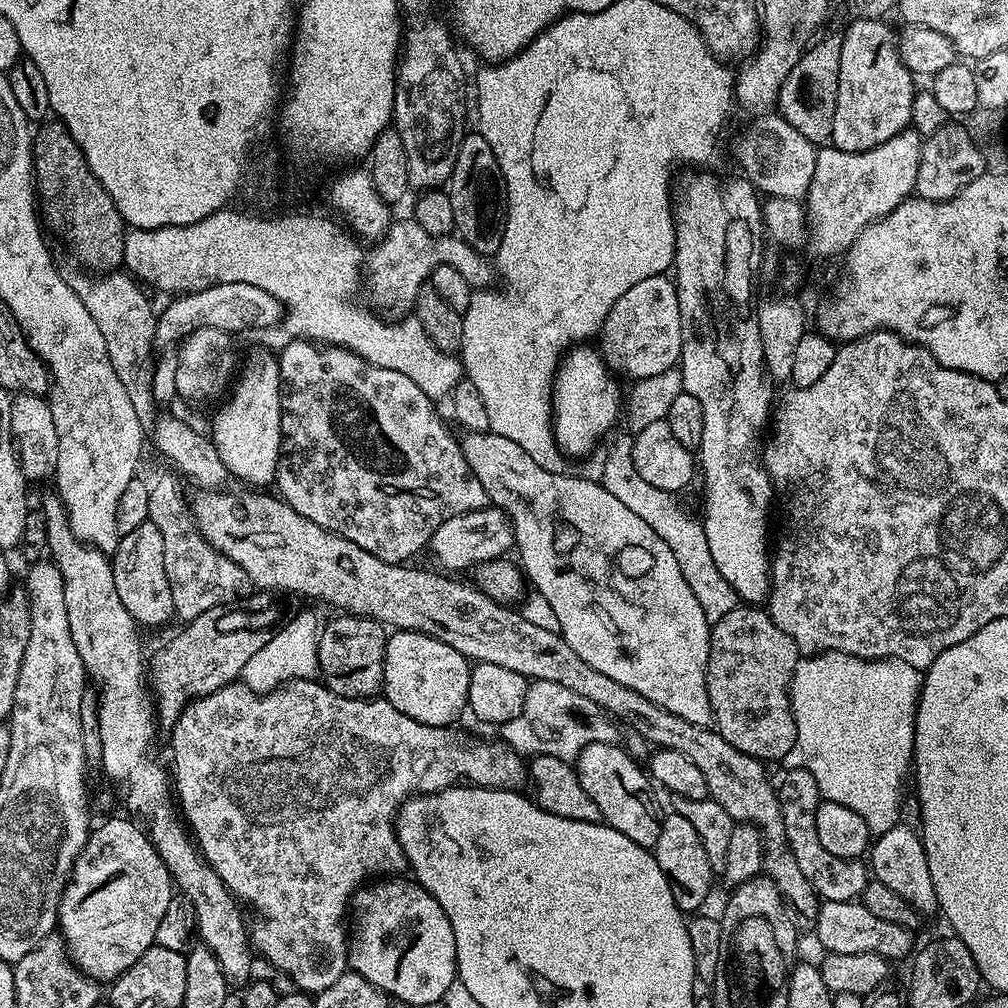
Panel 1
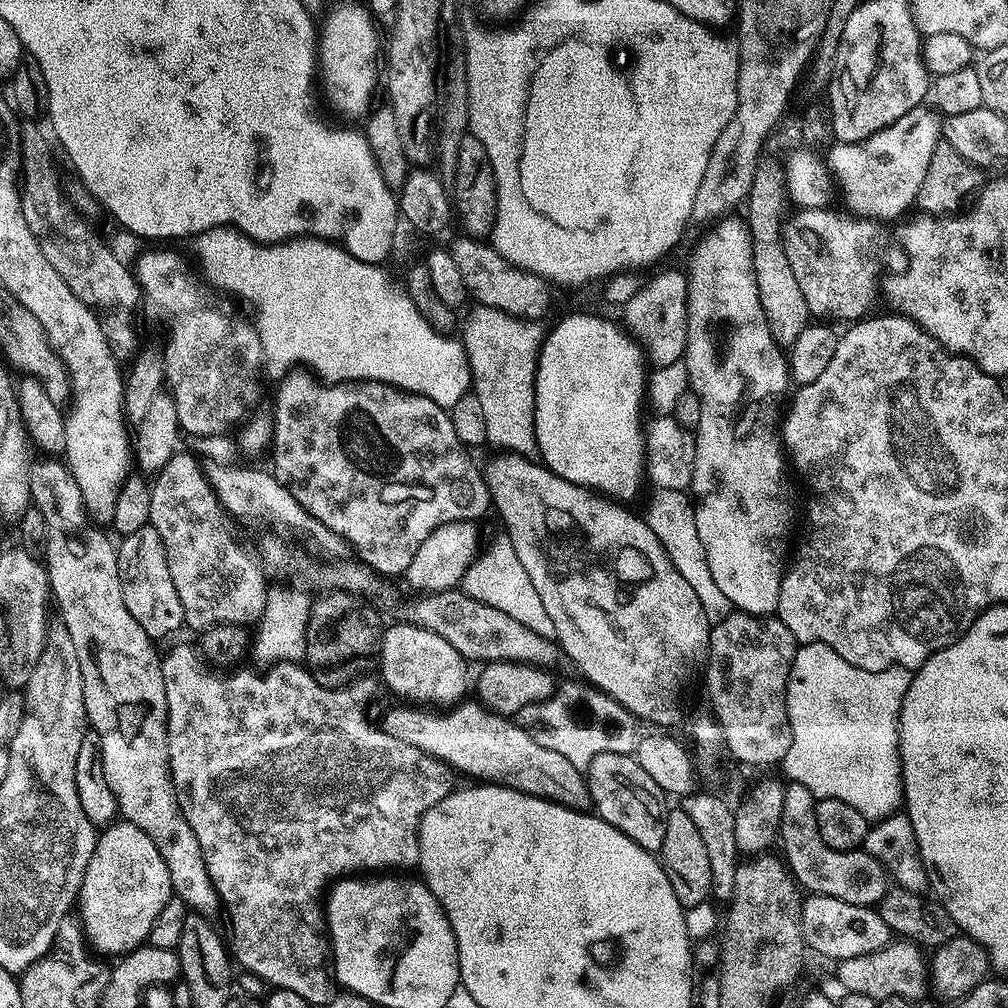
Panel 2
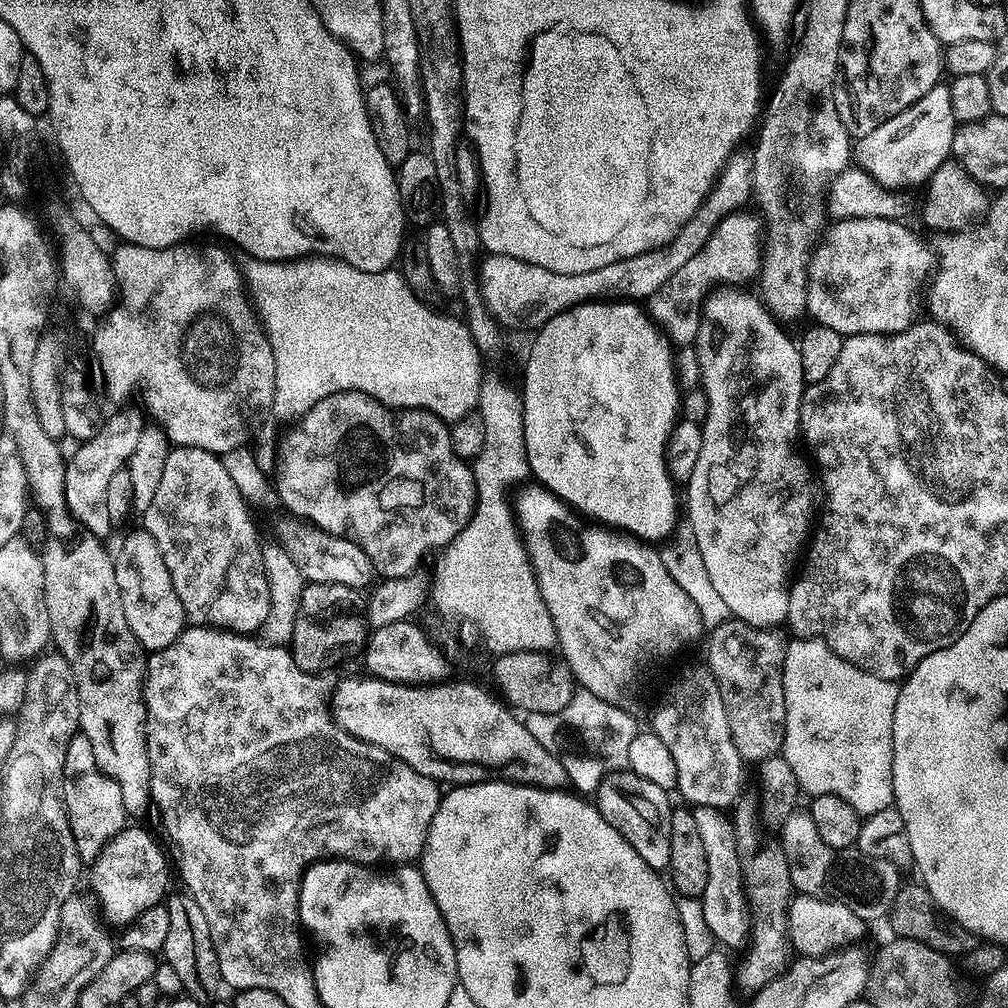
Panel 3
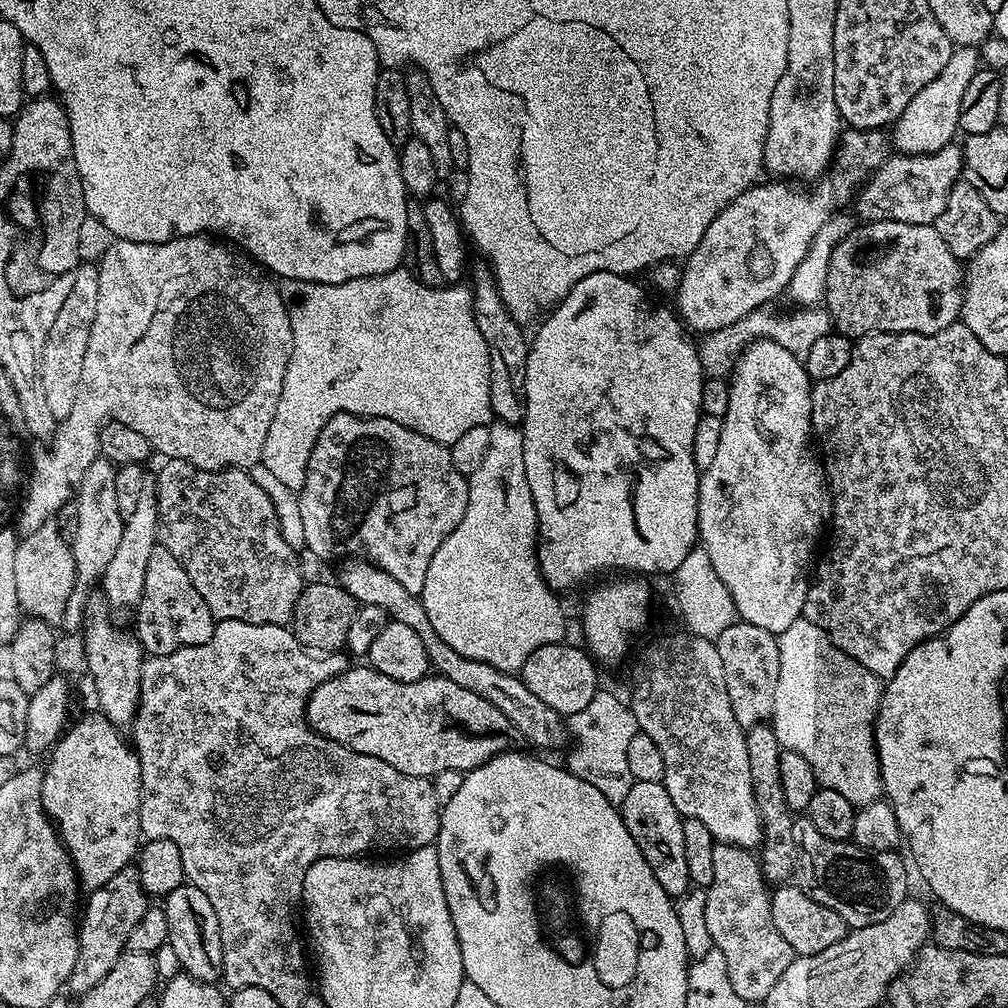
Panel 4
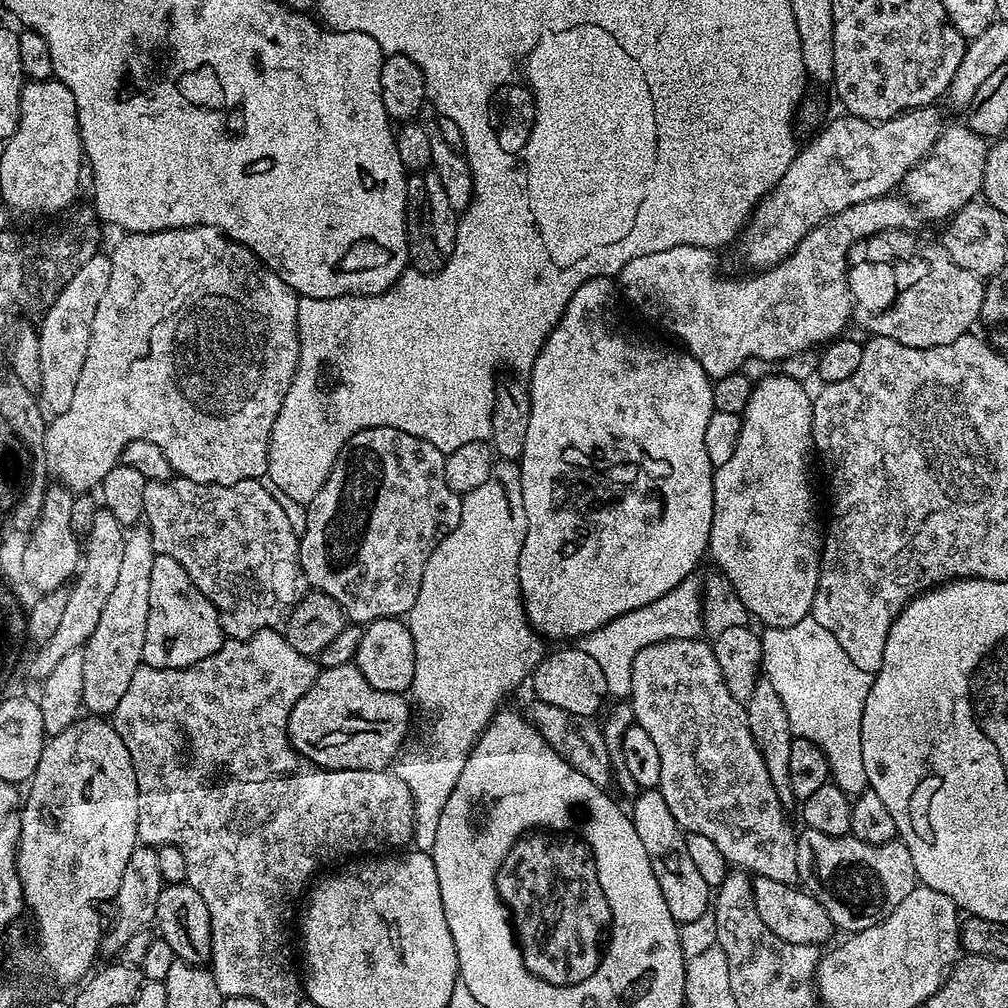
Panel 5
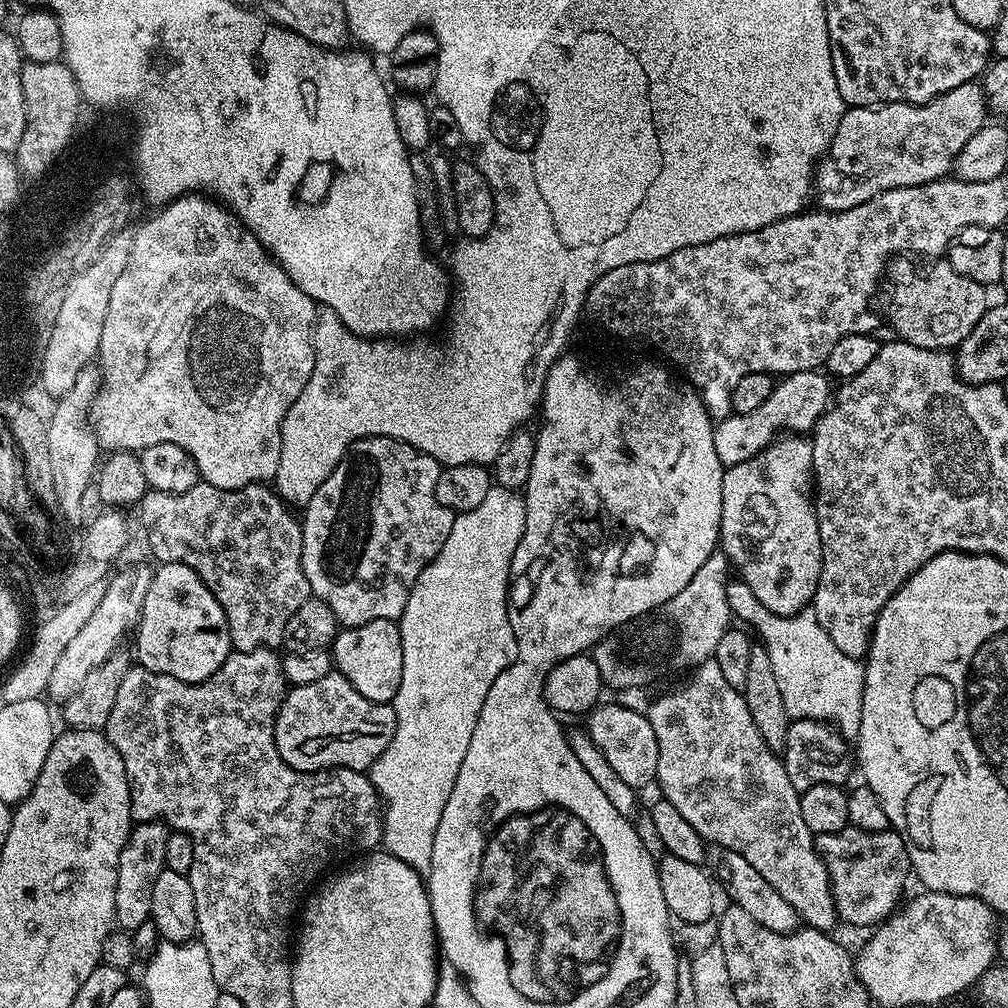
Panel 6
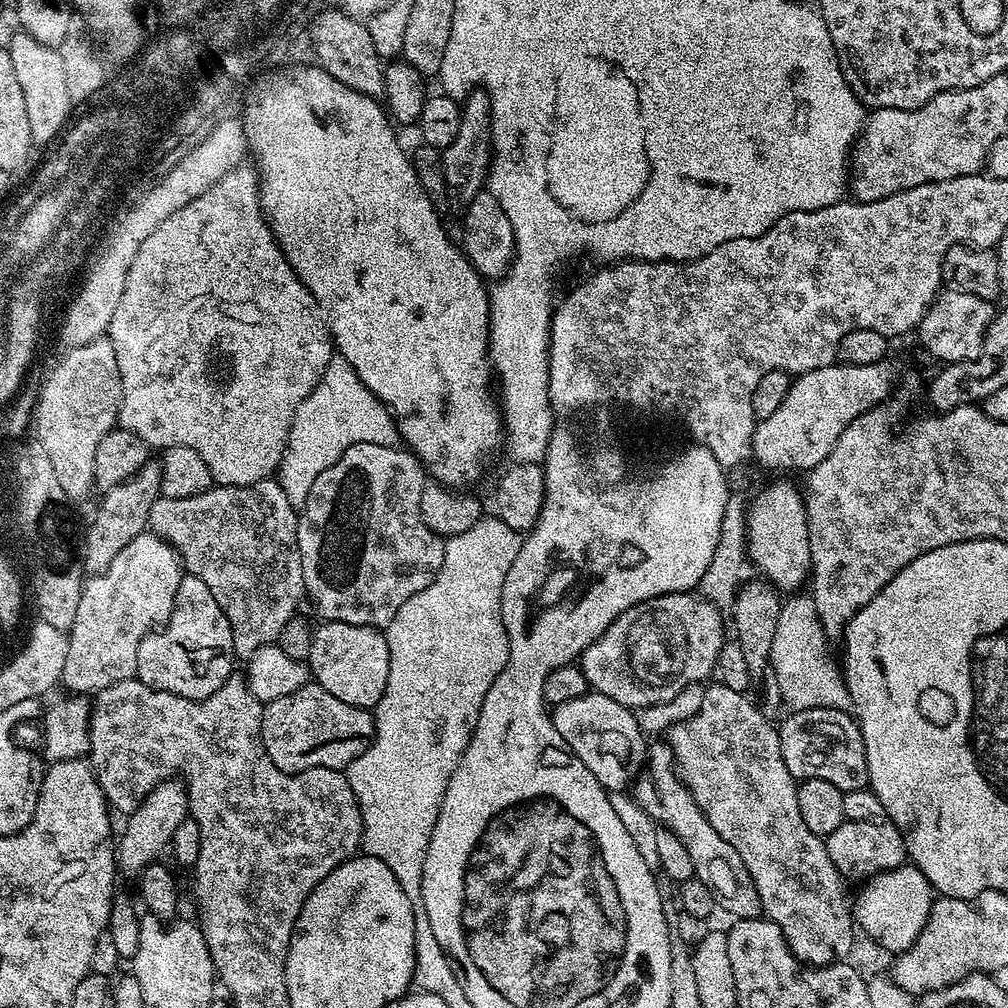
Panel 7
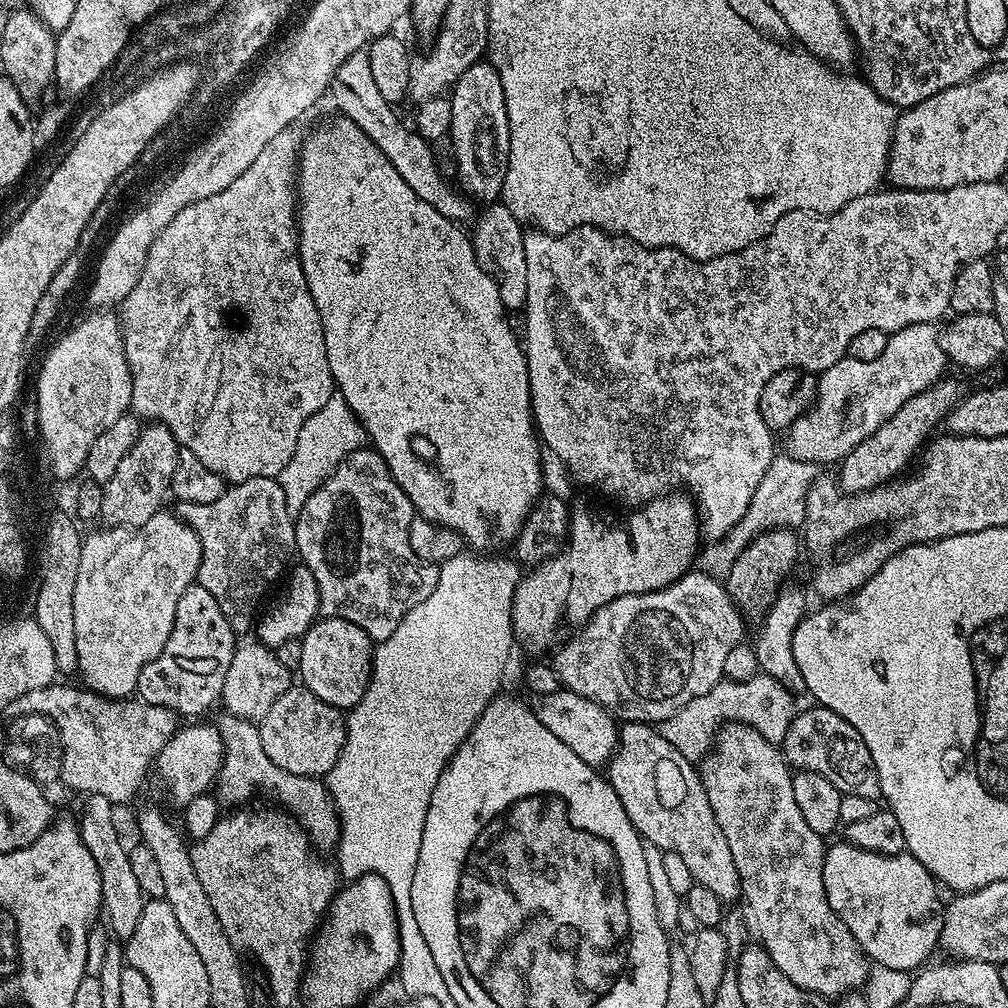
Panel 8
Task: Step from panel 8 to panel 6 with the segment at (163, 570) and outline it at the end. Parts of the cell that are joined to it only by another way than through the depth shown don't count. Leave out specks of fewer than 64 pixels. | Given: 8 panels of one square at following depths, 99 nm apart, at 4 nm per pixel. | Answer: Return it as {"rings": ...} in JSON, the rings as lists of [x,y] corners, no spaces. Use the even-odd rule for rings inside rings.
{"rings":[[[132,568],[129,572],[120,572],[116,577],[114,576],[107,581],[107,588],[98,610],[95,610],[94,614],[87,619],[86,626],[83,626],[82,630],[67,644],[66,650],[59,655],[58,662],[51,671],[47,695],[53,696],[58,702],[65,702],[77,694],[82,688],[86,674],[107,662],[109,655],[121,647],[119,644],[123,642],[124,635],[127,632],[129,635],[130,630],[135,629],[140,622],[142,602],[146,598],[150,579],[149,569]]]}

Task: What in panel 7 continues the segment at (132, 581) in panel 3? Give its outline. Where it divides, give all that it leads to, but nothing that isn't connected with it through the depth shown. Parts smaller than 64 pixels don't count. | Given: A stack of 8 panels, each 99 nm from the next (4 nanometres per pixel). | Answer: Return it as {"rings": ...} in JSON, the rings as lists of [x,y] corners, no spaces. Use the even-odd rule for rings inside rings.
{"rings":[[[181,575],[174,606],[163,626],[148,632],[138,646],[135,679],[141,680],[155,692],[178,694],[191,700],[205,700],[233,675],[232,660],[236,656],[234,638],[222,606],[214,602],[214,594],[202,578]]]}

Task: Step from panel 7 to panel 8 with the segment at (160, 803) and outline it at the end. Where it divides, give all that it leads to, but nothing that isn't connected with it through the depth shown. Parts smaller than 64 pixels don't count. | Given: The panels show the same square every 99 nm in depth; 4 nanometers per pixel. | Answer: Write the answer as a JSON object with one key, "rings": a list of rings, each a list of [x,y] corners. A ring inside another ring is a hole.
{"rings":[[[188,722],[185,726],[177,727],[176,732],[162,746],[160,755],[154,764],[160,767],[160,780],[164,783],[166,791],[172,795],[172,800],[177,806],[188,804],[194,798],[205,795],[208,788],[217,781],[220,767],[224,761],[224,743],[220,737],[219,727],[215,723],[200,724],[204,722]]]}

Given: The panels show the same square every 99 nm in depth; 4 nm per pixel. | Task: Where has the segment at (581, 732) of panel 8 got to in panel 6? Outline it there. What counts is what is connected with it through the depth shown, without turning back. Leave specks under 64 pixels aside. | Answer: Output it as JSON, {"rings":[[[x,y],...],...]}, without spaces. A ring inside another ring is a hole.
{"rings":[[[604,702],[587,713],[586,731],[602,750],[606,762],[614,766],[614,774],[626,782],[626,786],[637,790],[643,790],[649,783],[650,785],[656,779],[658,770],[658,738],[654,738],[654,726],[650,726],[647,715],[643,712],[626,710],[614,702]]]}

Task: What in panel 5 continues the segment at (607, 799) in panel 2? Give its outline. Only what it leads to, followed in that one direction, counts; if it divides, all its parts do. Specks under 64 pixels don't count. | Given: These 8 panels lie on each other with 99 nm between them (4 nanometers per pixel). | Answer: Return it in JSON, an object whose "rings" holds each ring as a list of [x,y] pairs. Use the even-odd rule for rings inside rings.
{"rings":[[[640,790],[637,793],[630,815],[634,830],[638,830],[638,839],[642,841],[646,854],[650,854],[650,866],[654,866],[654,878],[658,878],[662,898],[666,898],[666,906],[677,924],[693,922],[709,911],[710,889],[686,851],[686,833],[674,814],[670,814],[670,806],[666,806],[666,798],[662,798],[659,790]]]}

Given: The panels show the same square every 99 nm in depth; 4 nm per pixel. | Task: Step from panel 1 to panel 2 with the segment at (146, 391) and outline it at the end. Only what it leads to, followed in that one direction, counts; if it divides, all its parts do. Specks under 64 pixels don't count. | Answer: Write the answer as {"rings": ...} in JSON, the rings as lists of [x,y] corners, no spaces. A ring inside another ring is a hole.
{"rings":[[[28,120],[18,132],[20,152],[20,209],[26,226],[34,234],[46,262],[62,274],[66,286],[86,302],[92,311],[100,317],[100,325],[113,349],[128,348],[136,340],[132,329],[132,319],[142,304],[140,285],[136,282],[133,269],[128,264],[118,262],[108,249],[105,237],[99,236],[78,213],[72,212],[72,204],[64,197],[64,188],[60,185],[60,172],[56,169],[56,160],[52,157],[53,145],[49,135],[37,125],[37,121]]]}

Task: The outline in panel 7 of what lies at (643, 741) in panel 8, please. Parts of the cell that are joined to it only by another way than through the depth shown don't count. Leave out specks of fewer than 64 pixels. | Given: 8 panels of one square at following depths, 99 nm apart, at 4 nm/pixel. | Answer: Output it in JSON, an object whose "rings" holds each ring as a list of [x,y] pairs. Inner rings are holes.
{"rings":[[[649,743],[644,771],[634,781],[634,799],[659,827],[669,828],[681,839],[682,846],[686,846],[694,862],[695,879],[701,880],[711,890],[721,913],[729,912],[736,920],[755,920],[761,915],[760,895],[754,886],[754,878],[750,878],[750,870],[746,870],[734,846],[730,846],[730,842],[726,842],[726,838],[710,826],[708,816],[702,814],[690,790],[680,781],[672,759],[672,749],[667,743]]]}

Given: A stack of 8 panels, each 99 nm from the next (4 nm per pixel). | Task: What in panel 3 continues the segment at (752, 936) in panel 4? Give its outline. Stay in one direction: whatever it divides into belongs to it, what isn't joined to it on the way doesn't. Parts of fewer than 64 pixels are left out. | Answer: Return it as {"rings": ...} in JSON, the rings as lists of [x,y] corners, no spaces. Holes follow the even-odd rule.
{"rings":[[[696,808],[698,831],[706,849],[706,890],[699,897],[713,941],[725,949],[740,948],[749,943],[752,917],[748,891],[744,888],[742,862],[738,858],[736,828],[723,811],[715,808]]]}

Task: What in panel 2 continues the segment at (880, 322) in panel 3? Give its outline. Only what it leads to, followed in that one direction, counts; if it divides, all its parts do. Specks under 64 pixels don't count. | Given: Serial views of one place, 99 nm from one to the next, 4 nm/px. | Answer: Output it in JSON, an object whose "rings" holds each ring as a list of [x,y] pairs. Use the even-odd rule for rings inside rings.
{"rings":[[[831,207],[801,209],[802,216],[794,228],[787,229],[784,249],[809,313],[820,322],[857,322],[865,319],[876,304],[876,275],[880,272],[876,251],[880,248],[881,225],[832,211]]]}

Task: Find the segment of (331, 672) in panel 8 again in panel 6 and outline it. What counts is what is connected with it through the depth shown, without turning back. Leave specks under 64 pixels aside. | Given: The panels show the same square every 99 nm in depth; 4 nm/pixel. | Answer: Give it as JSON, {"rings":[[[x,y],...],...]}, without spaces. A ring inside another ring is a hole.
{"rings":[[[378,618],[357,628],[337,631],[330,645],[335,671],[340,672],[370,702],[391,704],[398,694],[398,682],[402,680],[402,634],[397,621]]]}

